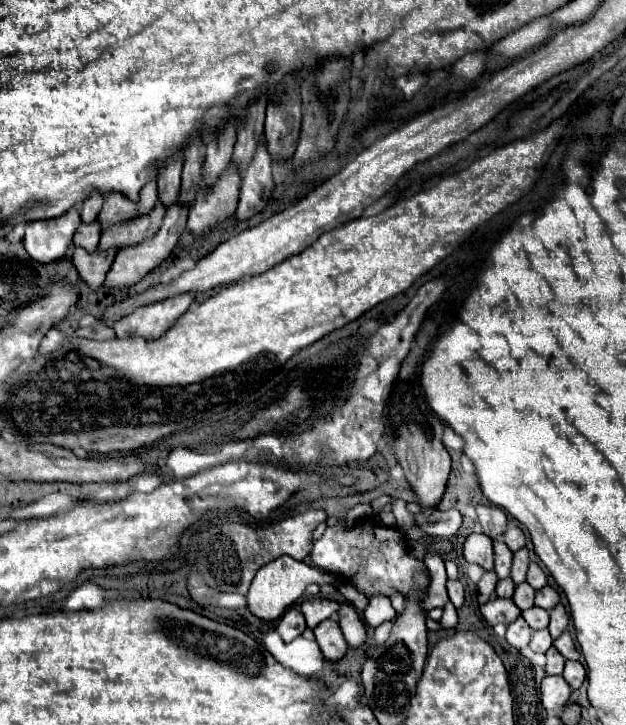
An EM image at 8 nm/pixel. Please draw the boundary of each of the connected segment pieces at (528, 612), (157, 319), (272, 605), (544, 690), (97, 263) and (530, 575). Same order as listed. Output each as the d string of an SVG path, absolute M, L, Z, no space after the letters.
M531 607L531 609L525 609L521 615L523 615L523 619L529 623L531 629L545 629L545 627L547 627L549 611L545 611L545 609Z
M181 293L163 301L141 305L127 317L113 323L113 329L117 337L141 335L147 339L157 339L189 309L193 297L195 293Z
M279 557L267 565L263 565L263 569L259 569L259 573L255 575L249 593L247 593L247 603L249 603L249 611L265 621L275 621L279 619L305 591L307 585L311 583L319 583L323 585L327 581L327 573L319 571L315 567L309 567L303 561L295 561L293 557Z
M561 675L545 677L541 681L541 703L545 705L545 709L555 709L555 707L567 705L569 695L571 695L571 687L567 685L567 681Z
M75 247L71 259L73 259L77 271L81 273L81 277L87 281L87 285L91 289L99 289L105 281L105 275L107 275L113 259L115 259L115 253L117 253L117 247L111 247L107 251L95 249L93 253L87 253L85 249Z
M529 563L529 571L527 571L527 583L533 589L541 589L547 585L547 575L543 573L543 569L537 563Z

